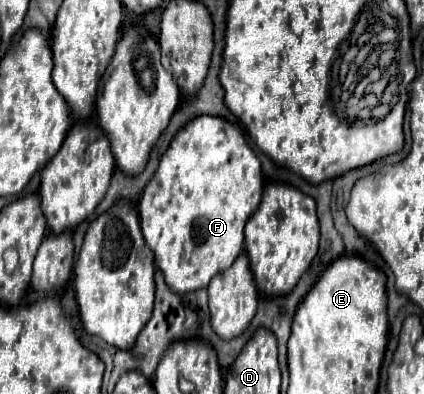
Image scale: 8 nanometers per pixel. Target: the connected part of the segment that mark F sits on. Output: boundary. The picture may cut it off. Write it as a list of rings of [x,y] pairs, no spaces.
[[[197,116],[193,118],[187,126],[183,126],[175,138],[171,140],[167,152],[161,156],[161,162],[159,162],[159,168],[155,170],[153,178],[149,180],[149,184],[145,186],[143,190],[143,196],[137,204],[137,210],[139,210],[139,222],[141,222],[141,230],[143,230],[143,238],[147,242],[147,246],[151,248],[151,252],[155,254],[155,264],[161,268],[163,276],[165,276],[165,282],[169,284],[171,290],[175,292],[191,292],[191,290],[201,290],[201,288],[207,288],[207,284],[217,276],[217,274],[223,274],[225,270],[229,270],[229,266],[235,262],[235,258],[241,254],[243,250],[243,228],[245,228],[245,222],[249,220],[249,216],[253,214],[253,210],[257,210],[259,206],[259,200],[261,200],[261,190],[263,190],[263,176],[261,176],[261,164],[259,164],[259,158],[255,156],[255,152],[249,148],[247,144],[247,138],[243,136],[241,128],[219,118],[219,116]]]

